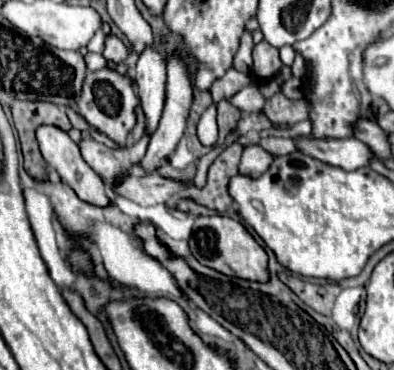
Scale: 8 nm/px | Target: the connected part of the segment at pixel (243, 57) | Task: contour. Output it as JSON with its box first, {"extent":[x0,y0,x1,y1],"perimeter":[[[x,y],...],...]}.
{"extent":[234,31,254,71],"perimeter":[[[244,31],[242,37],[240,37],[240,49],[234,55],[234,67],[236,69],[240,69],[240,71],[248,71],[250,69],[250,65],[252,65],[252,47],[254,47],[252,33]]]}

